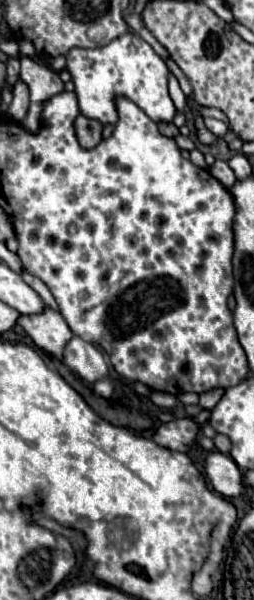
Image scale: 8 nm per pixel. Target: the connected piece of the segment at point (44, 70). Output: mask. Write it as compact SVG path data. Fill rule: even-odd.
M24 57L24 59L20 59L20 63L22 63L20 79L28 85L28 89L32 93L32 105L28 109L28 117L26 119L28 121L38 121L38 117L40 117L40 113L44 109L44 103L48 99L52 99L54 95L62 93L64 91L64 83L62 83L62 79L58 77L56 71L52 71L44 63L38 63L36 59Z

